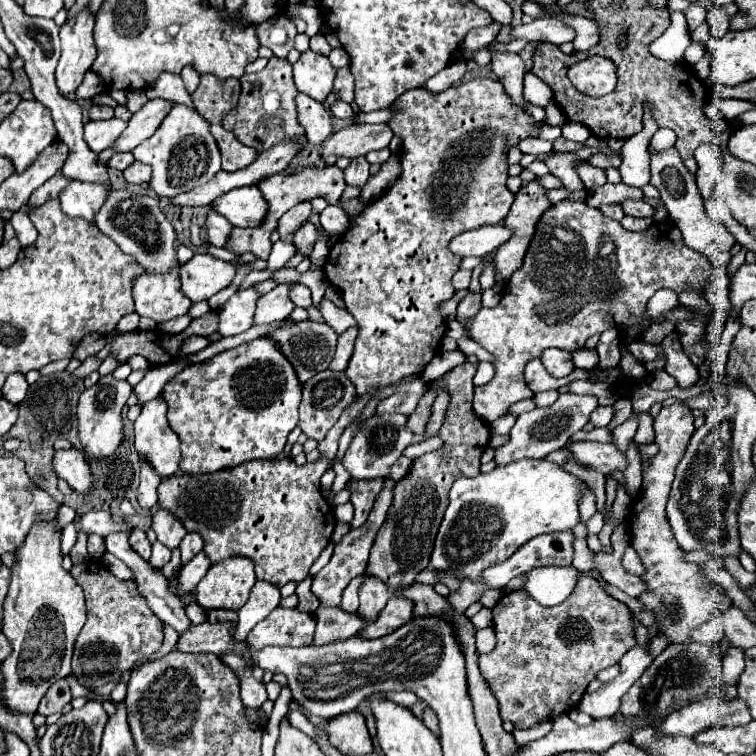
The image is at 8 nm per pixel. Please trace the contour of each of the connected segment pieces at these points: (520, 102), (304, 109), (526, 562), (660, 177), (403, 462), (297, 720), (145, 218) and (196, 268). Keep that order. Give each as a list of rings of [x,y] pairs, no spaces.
[[[504,53],[504,55],[496,55],[492,61],[492,71],[498,77],[498,81],[504,85],[504,91],[508,93],[508,97],[512,99],[512,103],[522,109],[524,113],[528,113],[528,101],[522,93],[524,89],[524,61],[516,55],[516,53]]]
[[[302,93],[296,95],[296,107],[298,107],[298,121],[306,129],[308,141],[312,145],[322,143],[332,131],[330,113],[324,109],[322,103],[312,101],[308,95]]]
[[[548,533],[544,537],[534,537],[528,545],[522,545],[510,559],[504,563],[492,565],[484,571],[484,581],[490,589],[504,587],[510,579],[526,573],[534,567],[548,567],[548,565],[572,565],[574,559],[574,533]]]
[[[668,149],[664,153],[658,153],[658,155],[652,155],[650,153],[650,171],[652,171],[652,177],[650,177],[650,183],[660,191],[660,197],[670,213],[670,217],[674,219],[674,223],[678,225],[678,229],[682,231],[682,239],[688,247],[700,251],[702,255],[706,255],[708,259],[724,253],[724,251],[730,251],[730,247],[734,245],[734,237],[728,233],[728,230],[710,219],[706,215],[706,209],[704,209],[704,201],[700,197],[700,191],[696,187],[696,179],[688,173],[688,169],[684,167],[682,159],[678,157],[676,149]]]
[[[401,456],[392,466],[390,469],[389,478],[393,479],[394,481],[399,481],[402,477],[405,477],[410,470],[410,465],[412,460]]]
[[[290,711],[286,717],[288,717],[288,721],[290,721],[294,727],[306,731],[312,739],[316,739],[316,725],[312,725],[300,711]]]
[[[126,189],[114,191],[96,213],[96,227],[126,255],[134,257],[134,261],[138,261],[146,273],[170,273],[174,267],[178,267],[176,231],[160,211],[158,201],[146,193],[130,193]]]
[[[196,253],[190,261],[180,265],[182,293],[194,303],[210,299],[214,293],[230,285],[234,273],[236,267],[232,263],[220,261],[210,253]]]

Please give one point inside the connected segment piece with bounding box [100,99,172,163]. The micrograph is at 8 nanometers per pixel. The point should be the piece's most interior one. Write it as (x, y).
(143, 124)

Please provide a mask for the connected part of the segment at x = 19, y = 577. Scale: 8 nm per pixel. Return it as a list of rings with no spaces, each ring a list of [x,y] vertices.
[[[52,517],[52,521],[36,521],[32,525],[32,533],[24,539],[24,545],[16,549],[14,557],[16,561],[10,567],[10,585],[4,599],[4,635],[12,641],[12,655],[2,663],[2,675],[4,675],[4,689],[2,699],[6,707],[20,713],[36,713],[36,707],[44,693],[48,691],[54,681],[70,675],[70,659],[74,651],[76,637],[80,629],[84,627],[86,617],[86,601],[80,585],[76,579],[62,567],[62,549],[60,549],[62,529],[58,529],[58,517]]]

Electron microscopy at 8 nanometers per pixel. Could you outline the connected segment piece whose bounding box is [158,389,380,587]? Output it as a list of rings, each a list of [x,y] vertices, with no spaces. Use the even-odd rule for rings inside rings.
[[[372,389],[372,393],[366,393],[364,397],[356,397],[348,409],[340,415],[336,425],[328,431],[328,435],[322,441],[322,459],[318,463],[306,463],[304,467],[298,467],[290,459],[262,459],[262,461],[246,461],[242,465],[236,465],[232,469],[222,469],[216,473],[206,475],[182,475],[182,477],[170,477],[162,479],[158,487],[158,503],[162,509],[168,509],[176,517],[182,519],[186,525],[186,531],[198,531],[204,537],[204,551],[208,553],[212,563],[220,563],[232,555],[244,555],[250,557],[256,563],[256,579],[264,579],[274,583],[276,587],[282,587],[288,581],[302,581],[314,561],[320,557],[322,549],[330,543],[332,531],[336,527],[336,517],[332,505],[324,499],[320,493],[320,477],[328,469],[328,461],[336,457],[338,451],[338,439],[342,431],[352,423],[358,421],[364,407],[380,393],[380,389]]]

